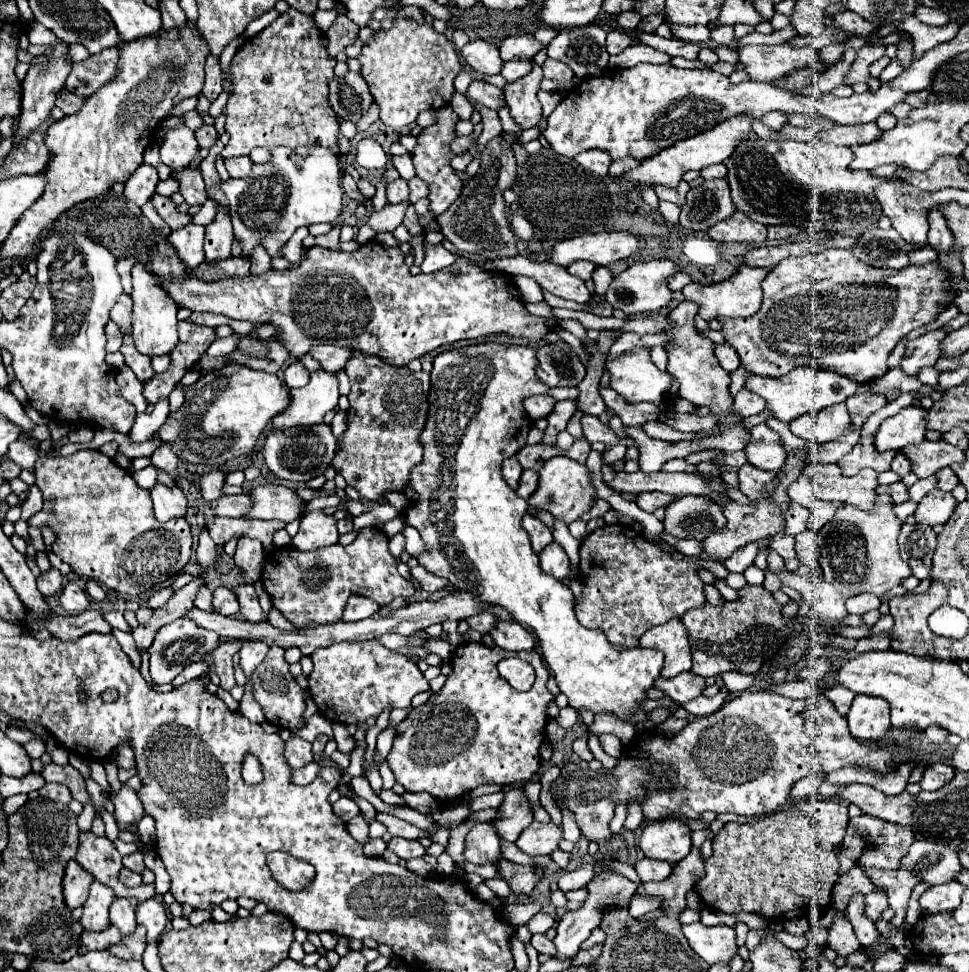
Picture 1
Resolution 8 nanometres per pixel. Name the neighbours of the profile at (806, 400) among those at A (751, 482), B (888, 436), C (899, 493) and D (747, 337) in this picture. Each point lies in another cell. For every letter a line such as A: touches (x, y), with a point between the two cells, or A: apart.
A: apart
B: apart
C: apart
D: touches (809, 366)

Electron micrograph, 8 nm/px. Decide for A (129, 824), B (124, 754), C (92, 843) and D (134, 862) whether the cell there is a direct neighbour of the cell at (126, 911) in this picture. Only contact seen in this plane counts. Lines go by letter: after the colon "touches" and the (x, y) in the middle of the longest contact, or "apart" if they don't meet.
A: apart
B: apart
C: touches (129, 898)
D: apart

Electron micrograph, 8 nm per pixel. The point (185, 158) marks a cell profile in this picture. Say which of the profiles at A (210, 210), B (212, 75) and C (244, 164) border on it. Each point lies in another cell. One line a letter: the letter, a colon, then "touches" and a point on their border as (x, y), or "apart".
A: apart
B: apart
C: apart

